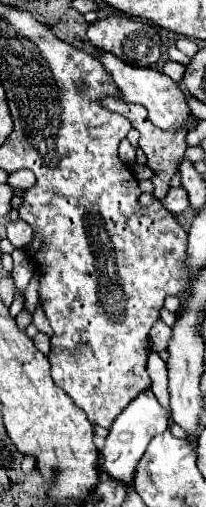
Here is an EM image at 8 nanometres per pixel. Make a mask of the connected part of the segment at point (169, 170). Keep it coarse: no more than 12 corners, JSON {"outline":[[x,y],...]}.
{"outline":[[103,99],[141,133],[153,171],[153,197],[163,201],[187,149],[185,135],[151,125],[143,105]]}

